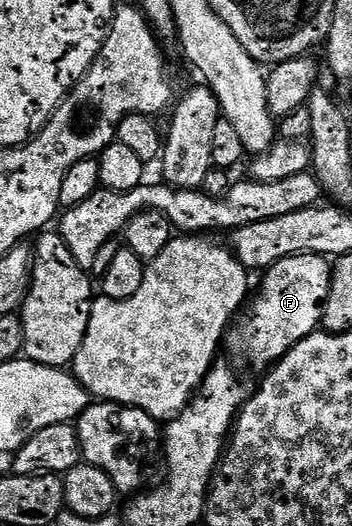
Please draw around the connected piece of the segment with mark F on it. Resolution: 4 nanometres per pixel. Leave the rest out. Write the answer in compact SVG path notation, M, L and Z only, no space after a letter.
M297 254L280 260L265 271L259 298L246 322L246 347L242 354L256 369L265 371L289 352L300 340L315 333L322 325L322 310L330 291L332 266L321 254Z

